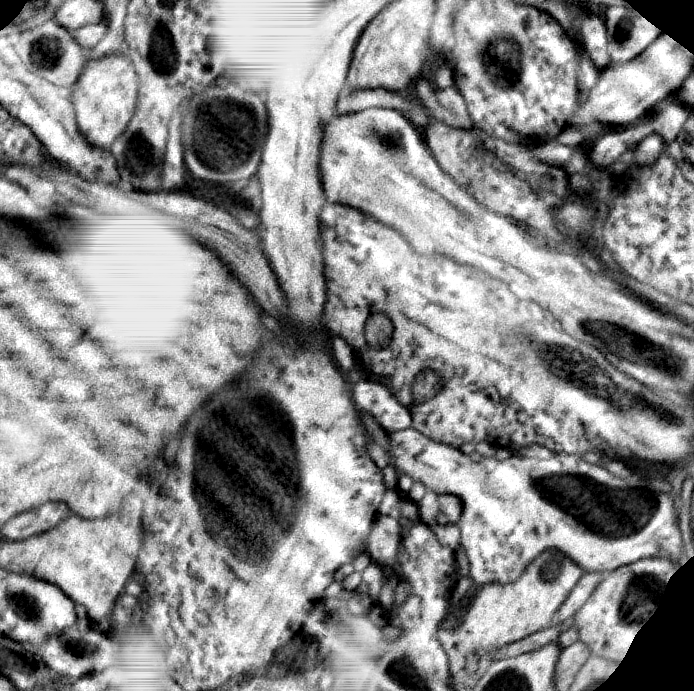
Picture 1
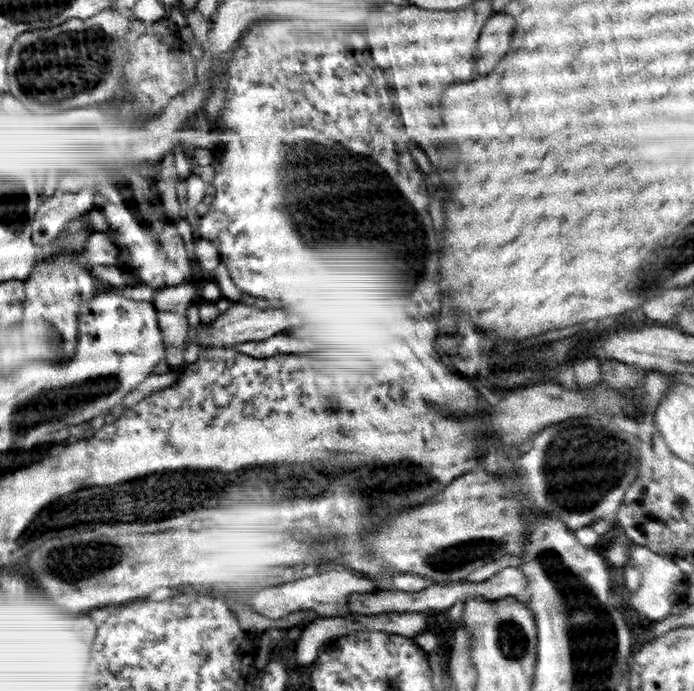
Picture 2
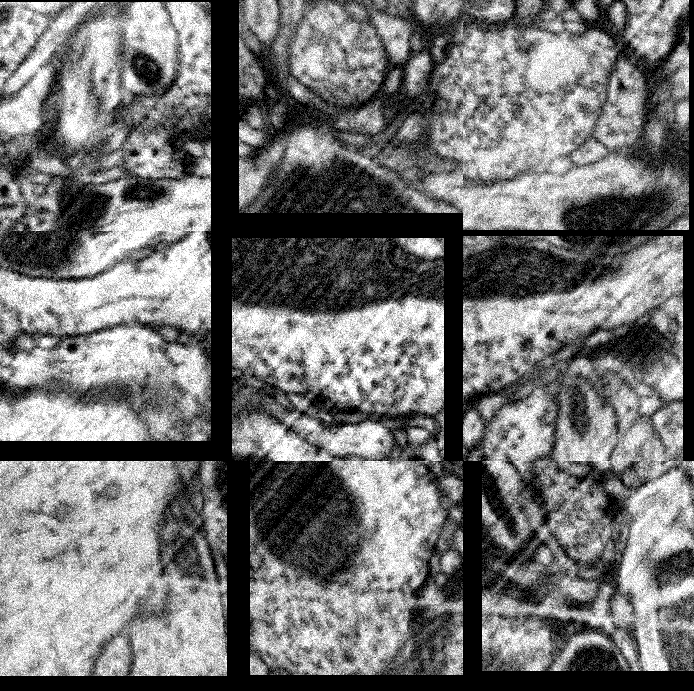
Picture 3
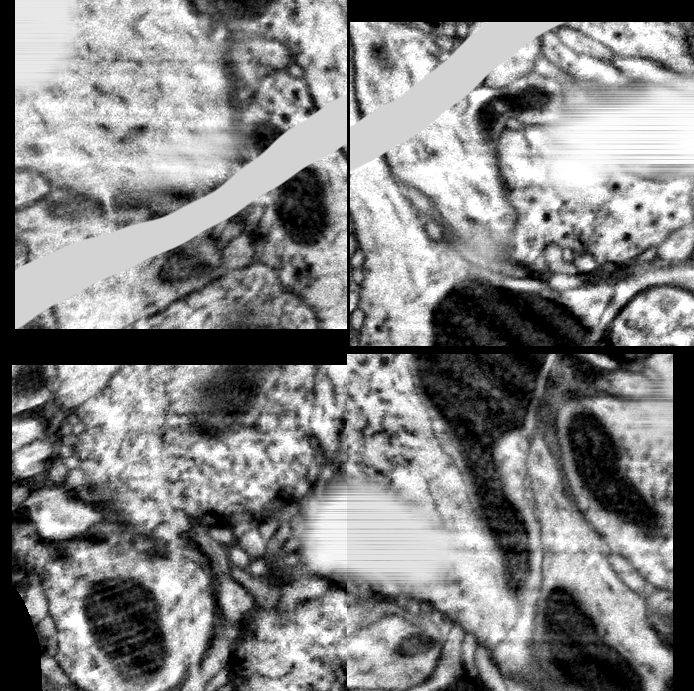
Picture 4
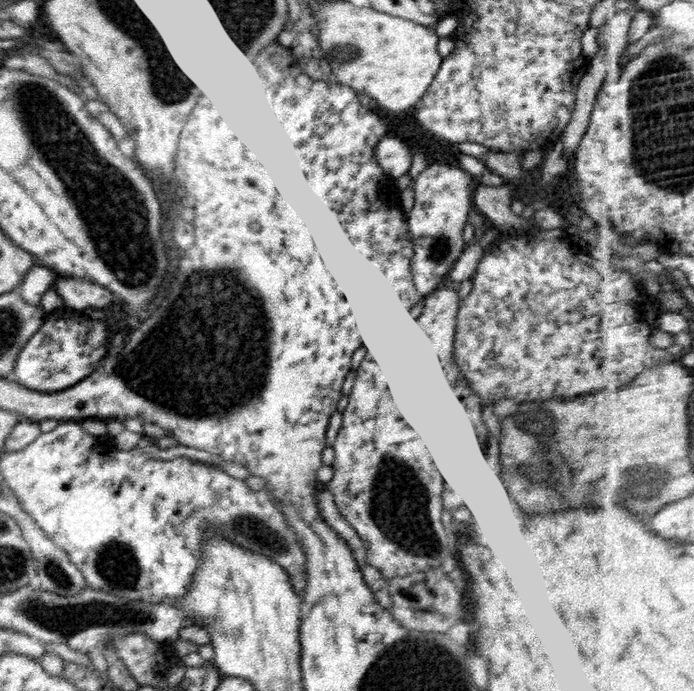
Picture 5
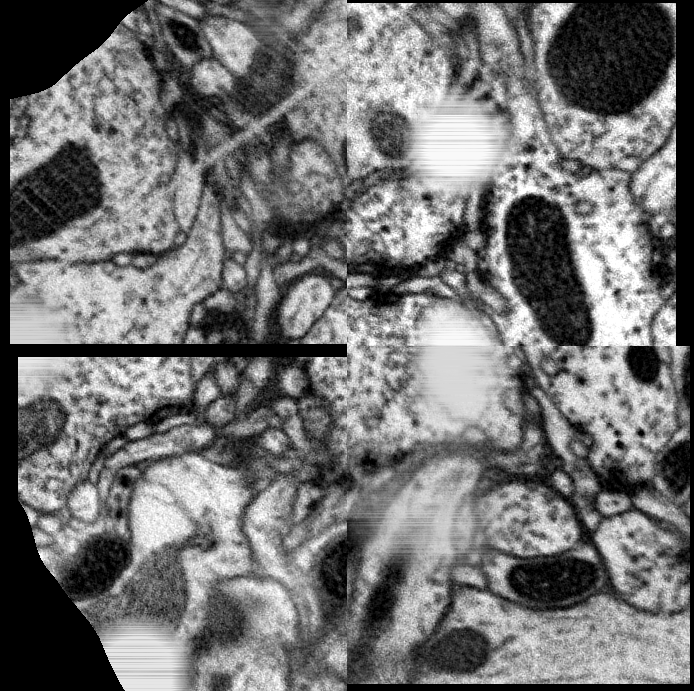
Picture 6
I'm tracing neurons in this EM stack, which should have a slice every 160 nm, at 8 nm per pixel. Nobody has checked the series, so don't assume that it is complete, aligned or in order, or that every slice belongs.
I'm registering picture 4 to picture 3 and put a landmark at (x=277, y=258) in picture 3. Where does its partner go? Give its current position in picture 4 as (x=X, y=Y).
(x=488, y=336)

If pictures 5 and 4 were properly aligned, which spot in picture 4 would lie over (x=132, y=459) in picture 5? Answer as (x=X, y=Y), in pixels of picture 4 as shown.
(x=553, y=248)

